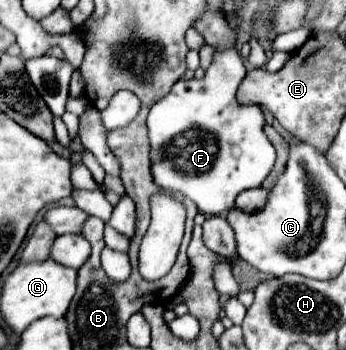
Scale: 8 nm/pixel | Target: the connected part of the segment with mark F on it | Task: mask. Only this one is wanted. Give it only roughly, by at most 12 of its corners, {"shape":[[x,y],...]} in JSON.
{"shape":[[215,50],[147,116],[157,186],[207,216],[275,162],[245,66]]}

